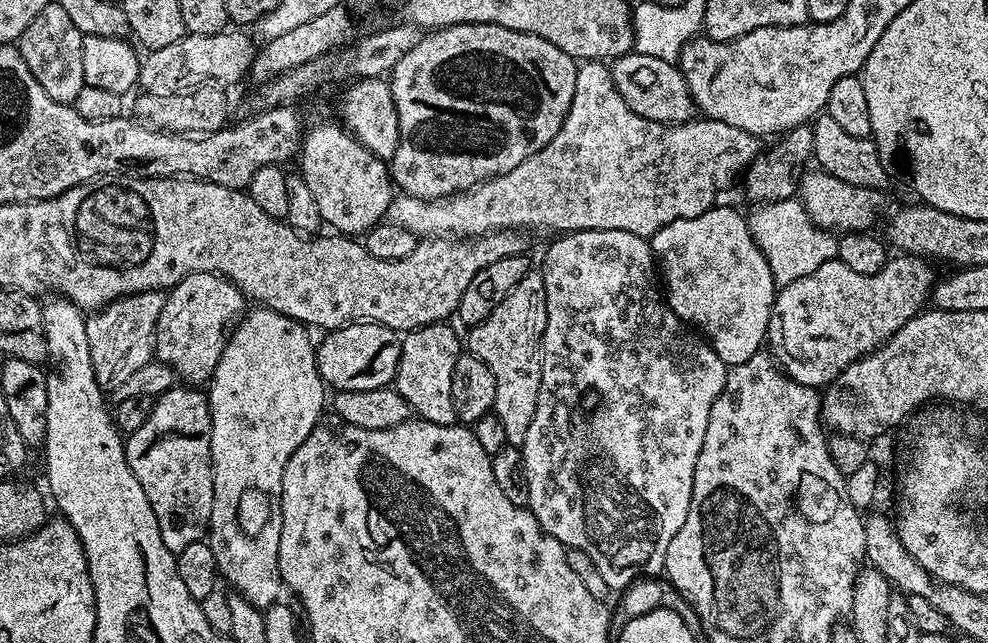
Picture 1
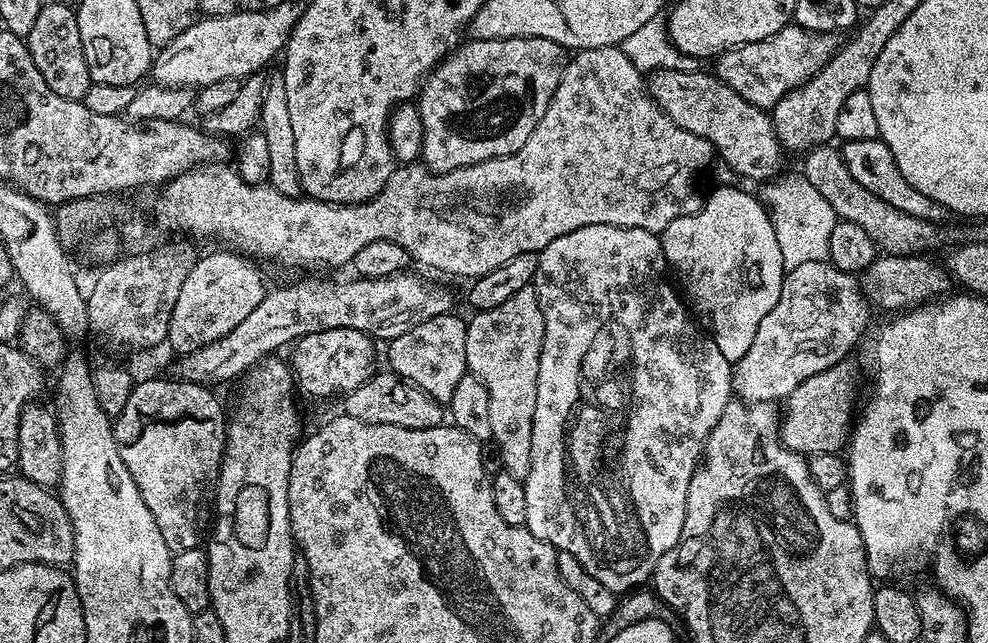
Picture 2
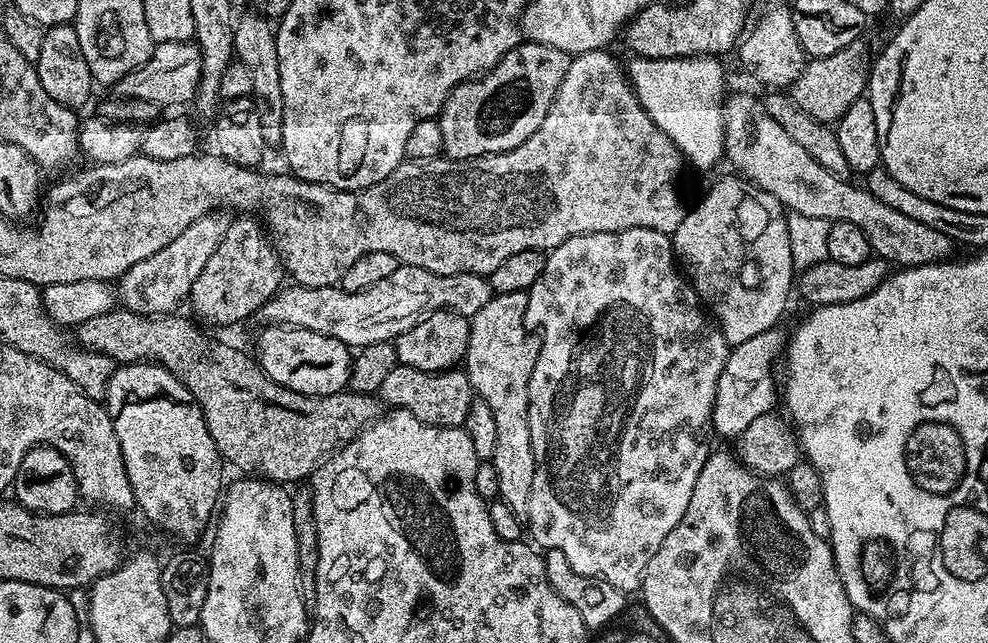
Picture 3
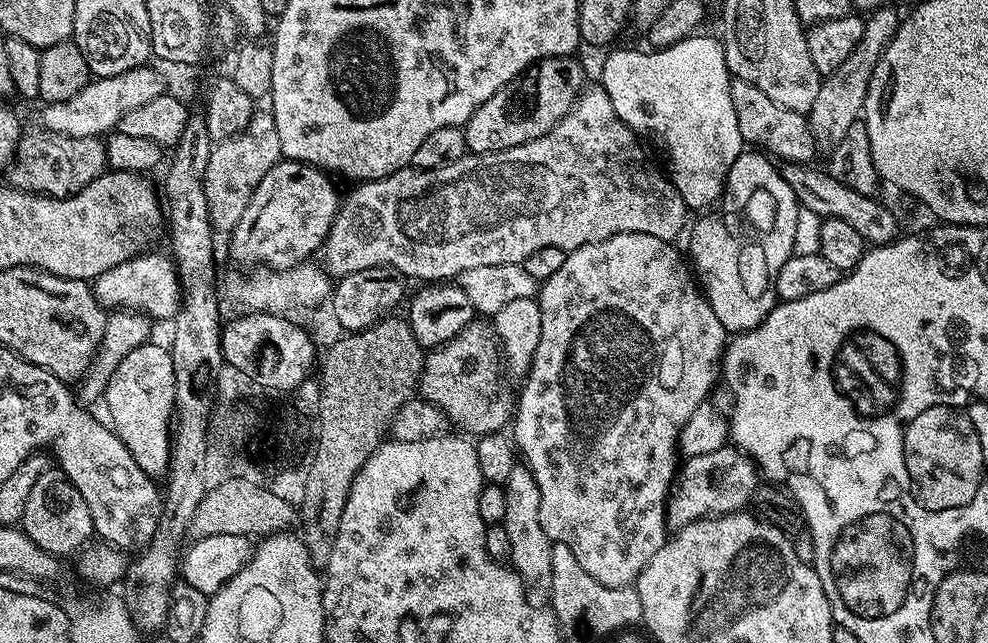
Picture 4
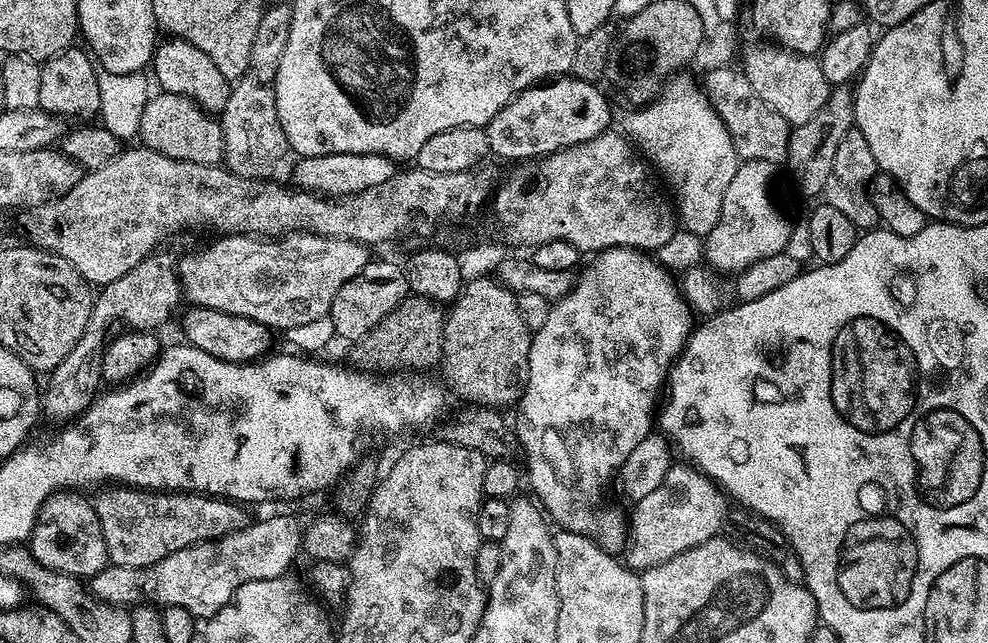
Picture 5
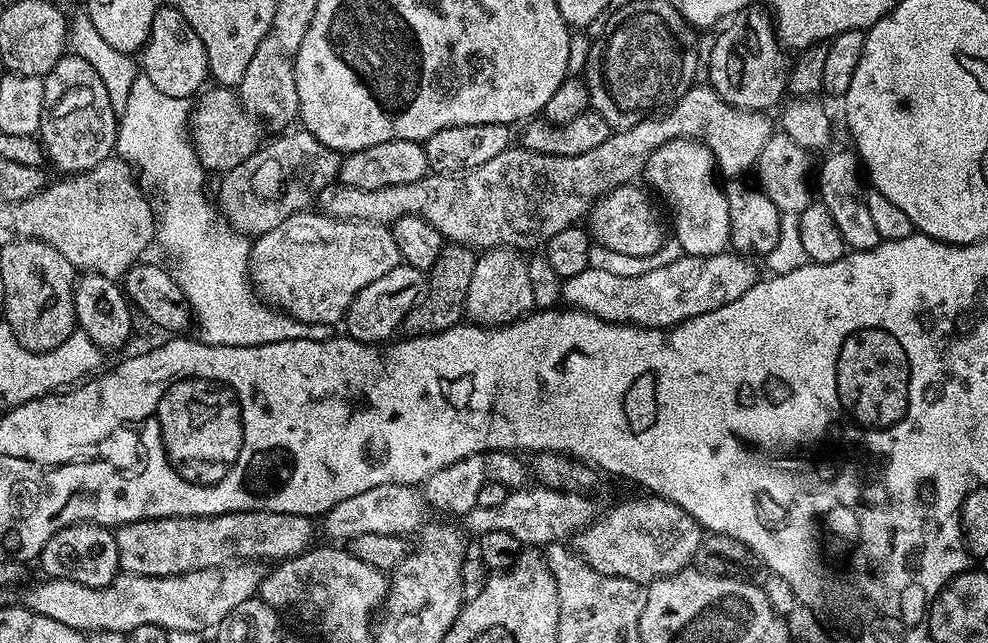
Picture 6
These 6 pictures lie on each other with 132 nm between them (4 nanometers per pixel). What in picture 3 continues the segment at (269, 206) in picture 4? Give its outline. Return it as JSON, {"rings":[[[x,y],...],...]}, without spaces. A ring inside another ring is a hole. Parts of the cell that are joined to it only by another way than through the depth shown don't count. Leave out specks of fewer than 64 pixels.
{"rings":[[[240,214],[229,223],[218,250],[210,254],[210,262],[202,266],[202,274],[198,274],[192,287],[190,305],[196,311],[197,321],[236,324],[247,316],[255,317],[281,291],[283,280],[286,280],[286,273],[280,254],[266,235],[261,221],[251,215]]]}

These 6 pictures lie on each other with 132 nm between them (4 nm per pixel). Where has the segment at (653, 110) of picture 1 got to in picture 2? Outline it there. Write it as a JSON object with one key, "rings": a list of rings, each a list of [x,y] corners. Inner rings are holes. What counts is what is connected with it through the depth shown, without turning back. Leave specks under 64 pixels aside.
{"rings":[[[658,70],[647,77],[646,87],[670,122],[682,126],[682,130],[690,130],[690,134],[698,134],[698,138],[709,140],[730,171],[759,182],[774,181],[781,175],[786,152],[774,134],[771,115],[746,102],[738,90],[730,90],[730,86],[711,71]]]}

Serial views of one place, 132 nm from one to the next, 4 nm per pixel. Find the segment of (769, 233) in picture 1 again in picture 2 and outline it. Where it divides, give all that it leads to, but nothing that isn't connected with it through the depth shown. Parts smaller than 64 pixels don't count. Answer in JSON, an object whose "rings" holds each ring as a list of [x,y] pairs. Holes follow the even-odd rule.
{"rings":[[[800,174],[783,175],[765,183],[761,188],[763,190],[759,192],[758,198],[768,210],[768,217],[774,226],[785,271],[797,269],[807,262],[828,260],[830,235],[838,219],[830,202]]]}

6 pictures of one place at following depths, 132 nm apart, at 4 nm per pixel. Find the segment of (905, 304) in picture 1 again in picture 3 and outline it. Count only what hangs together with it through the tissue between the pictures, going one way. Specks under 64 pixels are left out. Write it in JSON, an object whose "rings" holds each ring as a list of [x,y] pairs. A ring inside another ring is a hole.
{"rings":[[[779,327],[766,330],[747,342],[735,345],[722,366],[722,374],[716,383],[716,397],[712,411],[712,430],[718,437],[739,438],[742,430],[762,414],[773,411],[778,404],[778,380],[772,377],[772,367],[776,359],[786,352],[786,336]]]}

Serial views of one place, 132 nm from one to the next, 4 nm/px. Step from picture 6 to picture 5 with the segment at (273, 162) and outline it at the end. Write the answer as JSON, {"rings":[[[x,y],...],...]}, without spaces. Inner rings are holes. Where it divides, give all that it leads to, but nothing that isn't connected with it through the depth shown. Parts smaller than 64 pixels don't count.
{"rings":[[[157,250],[146,257],[130,274],[122,274],[114,282],[103,285],[95,293],[92,301],[90,322],[86,322],[86,330],[78,342],[74,342],[74,350],[58,362],[58,366],[47,377],[48,388],[42,392],[42,412],[45,417],[59,422],[71,422],[81,416],[96,399],[102,388],[102,358],[104,346],[110,339],[110,331],[115,324],[124,324],[125,329],[137,332],[160,330],[172,316],[176,303],[181,303],[182,289],[178,275],[177,257],[172,257],[165,250]]]}

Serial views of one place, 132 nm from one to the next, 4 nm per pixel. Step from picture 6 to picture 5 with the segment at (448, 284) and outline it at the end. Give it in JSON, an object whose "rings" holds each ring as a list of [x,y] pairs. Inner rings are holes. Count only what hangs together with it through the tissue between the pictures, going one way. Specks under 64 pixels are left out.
{"rings":[[[409,294],[370,334],[355,341],[348,352],[347,363],[353,369],[373,374],[420,374],[442,360],[442,338],[446,312],[436,301]]]}

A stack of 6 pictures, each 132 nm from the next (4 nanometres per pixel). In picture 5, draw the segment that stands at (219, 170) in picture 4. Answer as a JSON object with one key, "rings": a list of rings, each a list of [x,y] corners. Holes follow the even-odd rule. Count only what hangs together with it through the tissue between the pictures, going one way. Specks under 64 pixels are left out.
{"rings":[[[245,78],[231,85],[228,93],[228,101],[223,112],[219,113],[220,129],[224,139],[224,159],[228,171],[241,176],[243,180],[258,180],[269,175],[268,172],[280,159],[284,152],[289,151],[288,139],[282,130],[282,122],[278,122],[278,110],[276,109],[276,94],[269,85],[255,78]]]}

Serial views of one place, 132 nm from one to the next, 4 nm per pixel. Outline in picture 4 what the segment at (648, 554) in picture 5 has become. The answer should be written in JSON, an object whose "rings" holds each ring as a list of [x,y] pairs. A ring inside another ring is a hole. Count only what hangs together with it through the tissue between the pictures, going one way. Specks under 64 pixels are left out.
{"rings":[[[735,446],[710,450],[710,454],[687,457],[679,465],[672,491],[668,493],[666,524],[675,530],[704,516],[724,516],[749,507],[748,499],[757,495],[758,469],[751,456]]]}

